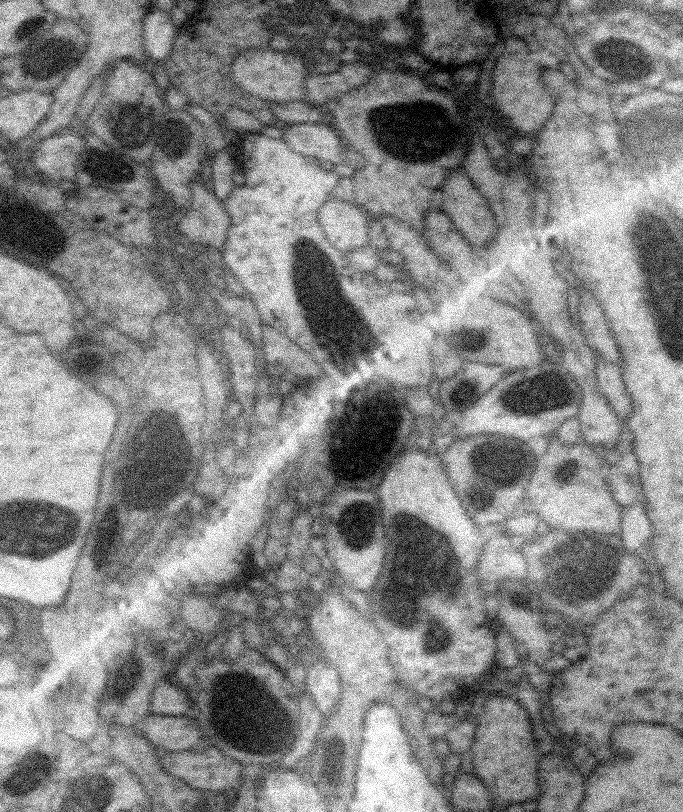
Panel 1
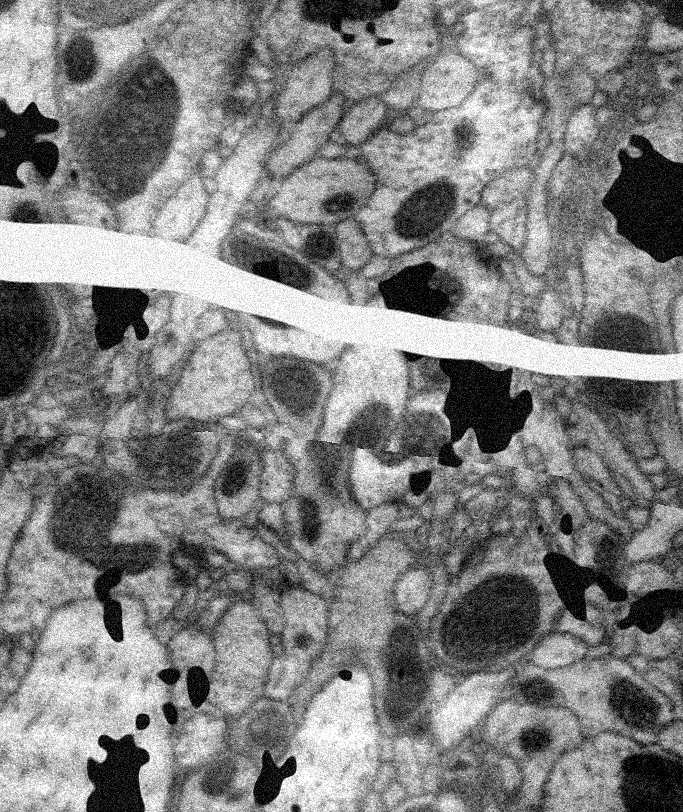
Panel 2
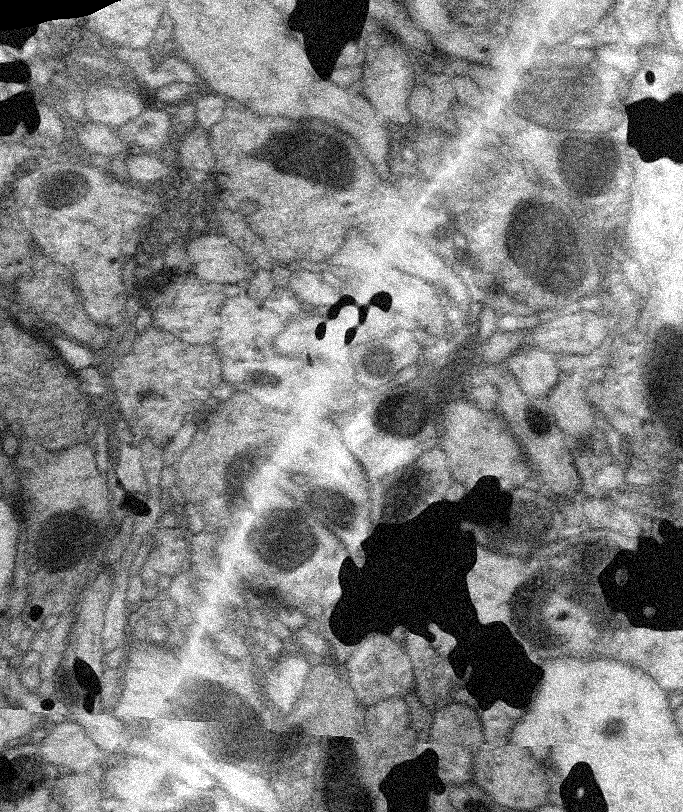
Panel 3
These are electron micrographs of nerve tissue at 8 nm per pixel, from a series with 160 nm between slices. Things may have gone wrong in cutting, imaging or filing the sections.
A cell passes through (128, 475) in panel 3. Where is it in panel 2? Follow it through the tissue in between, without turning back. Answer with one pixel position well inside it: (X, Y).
(550, 312)

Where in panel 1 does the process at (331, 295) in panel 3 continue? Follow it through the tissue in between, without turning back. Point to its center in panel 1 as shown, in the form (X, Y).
(421, 266)

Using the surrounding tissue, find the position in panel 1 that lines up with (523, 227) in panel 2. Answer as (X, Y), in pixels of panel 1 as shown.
(253, 363)

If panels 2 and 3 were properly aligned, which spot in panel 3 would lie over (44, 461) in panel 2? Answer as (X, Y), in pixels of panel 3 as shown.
(637, 529)

